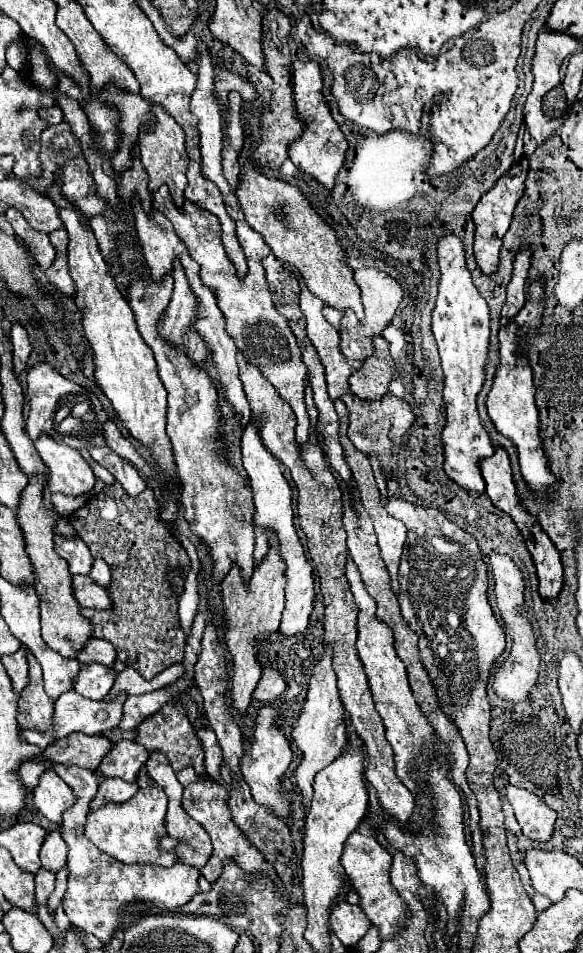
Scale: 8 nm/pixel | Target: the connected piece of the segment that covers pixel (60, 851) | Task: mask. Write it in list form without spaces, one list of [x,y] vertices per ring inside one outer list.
[[[58,830],[50,832],[42,844],[42,850],[40,850],[42,868],[50,870],[50,872],[58,872],[60,868],[66,866],[66,852],[68,852],[68,846],[62,840],[60,832]]]

